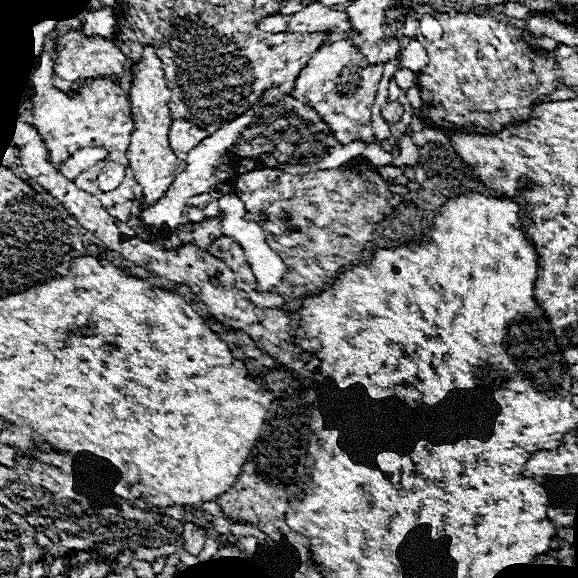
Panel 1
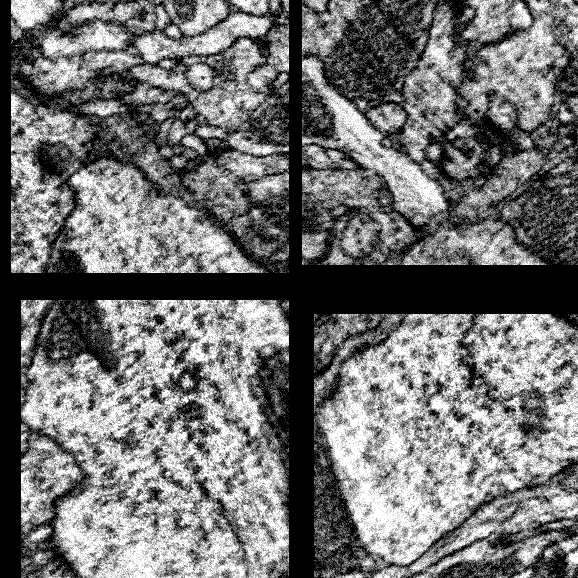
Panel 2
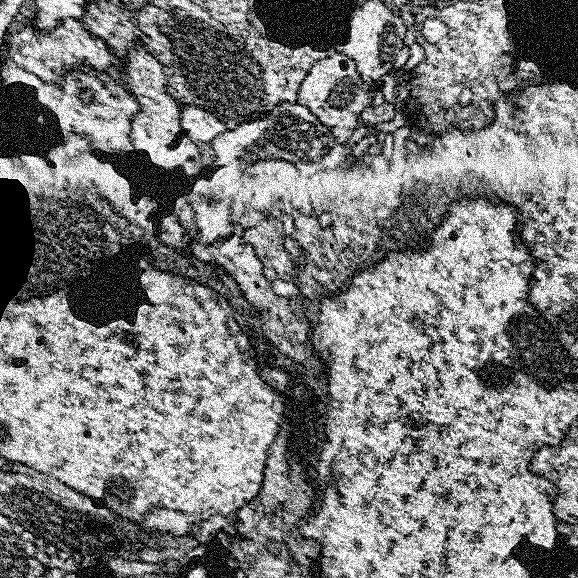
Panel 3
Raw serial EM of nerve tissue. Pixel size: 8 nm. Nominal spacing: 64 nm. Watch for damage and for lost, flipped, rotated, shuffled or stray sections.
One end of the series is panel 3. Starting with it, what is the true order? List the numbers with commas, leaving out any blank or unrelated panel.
3, 1, 2

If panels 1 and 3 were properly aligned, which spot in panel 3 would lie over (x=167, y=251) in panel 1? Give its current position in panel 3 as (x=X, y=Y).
(x=212, y=235)

